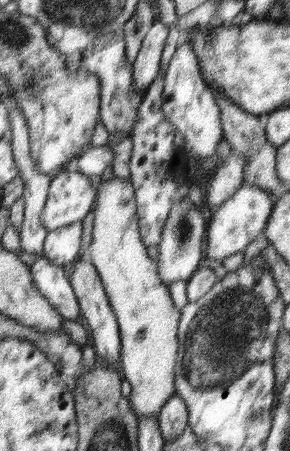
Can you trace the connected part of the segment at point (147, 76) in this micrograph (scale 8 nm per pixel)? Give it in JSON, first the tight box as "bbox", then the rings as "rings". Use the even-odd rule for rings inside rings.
{"bbox":[132,20,169,94],"rings":[[[156,20],[145,35],[141,50],[132,64],[132,89],[136,93],[143,94],[143,90],[146,90],[158,74],[168,34],[169,25]]]}

